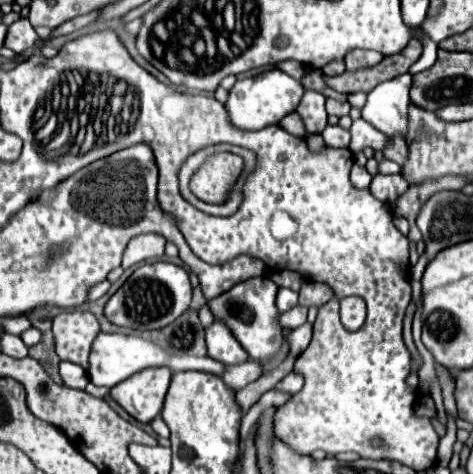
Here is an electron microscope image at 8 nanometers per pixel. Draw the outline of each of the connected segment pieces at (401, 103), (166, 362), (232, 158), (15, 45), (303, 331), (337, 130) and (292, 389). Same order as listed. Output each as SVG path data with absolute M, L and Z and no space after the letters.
M404 73L390 81L376 85L362 107L362 117L372 123L384 135L406 135L408 131L408 91L412 87L412 75Z
M100 333L92 345L90 351L90 369L88 369L88 377L92 383L96 385L104 385L108 389L112 389L114 385L122 383L124 379L128 379L130 375L136 375L148 367L170 367L172 371L208 371L214 375L222 375L224 365L220 361L214 361L210 357L194 357L194 365L188 363L186 357L180 357L180 363L176 357L168 355L162 347L158 347L152 341L146 341L142 337L136 335L122 335L122 333Z
M214 153L190 179L192 193L206 203L222 203L230 185L242 171L242 159L234 153Z
M20 19L8 27L8 37L4 41L4 47L12 49L14 53L24 53L26 49L34 47L40 41L34 27L28 23L28 19Z
M304 323L302 327L294 329L294 333L290 337L290 353L298 357L308 347L310 339L312 339L312 325L310 323Z
M328 125L321 135L328 147L348 147L350 143L350 131L342 129L340 125Z
M290 371L290 373L276 385L276 389L286 391L286 393L298 393L302 387L304 387L304 377L302 377L300 373L296 373L296 371Z

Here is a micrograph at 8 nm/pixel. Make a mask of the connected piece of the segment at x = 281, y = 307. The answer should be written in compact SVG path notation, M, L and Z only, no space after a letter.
M280 289L278 297L276 297L276 305L278 305L278 311L282 311L282 313L296 307L298 305L298 293L294 293L290 289Z

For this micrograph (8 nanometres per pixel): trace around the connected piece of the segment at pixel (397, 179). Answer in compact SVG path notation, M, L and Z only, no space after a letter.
M376 175L370 183L370 191L376 199L394 205L400 195L404 195L408 189L408 183L404 183L402 175Z

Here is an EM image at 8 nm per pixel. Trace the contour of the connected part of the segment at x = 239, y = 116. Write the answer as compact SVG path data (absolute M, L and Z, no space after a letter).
M272 69L272 71L260 73L256 77L236 81L236 85L230 89L230 97L226 101L226 109L230 113L230 121L236 127L248 129L248 131L256 131L256 129L262 129L266 125L278 123L288 113L296 111L304 91L306 89L298 79L290 77L288 73L284 73L280 69Z

